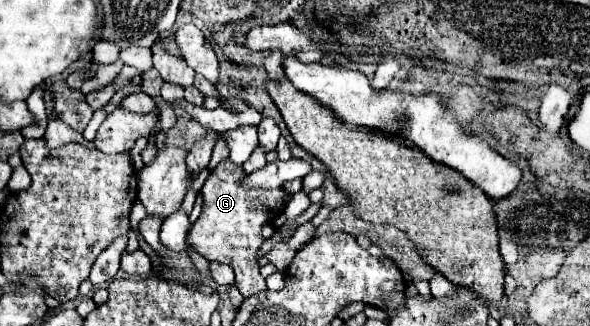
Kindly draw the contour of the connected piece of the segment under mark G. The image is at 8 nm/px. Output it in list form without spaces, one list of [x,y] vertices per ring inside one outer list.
[[[231,159],[221,161],[217,169],[211,171],[201,189],[203,211],[187,235],[187,245],[195,247],[209,261],[231,265],[235,271],[235,287],[241,291],[243,297],[249,297],[267,289],[257,263],[257,253],[263,243],[261,227],[283,213],[289,199],[289,191],[283,187],[247,189],[243,185],[245,175],[247,173],[243,171],[243,167],[235,165]]]

